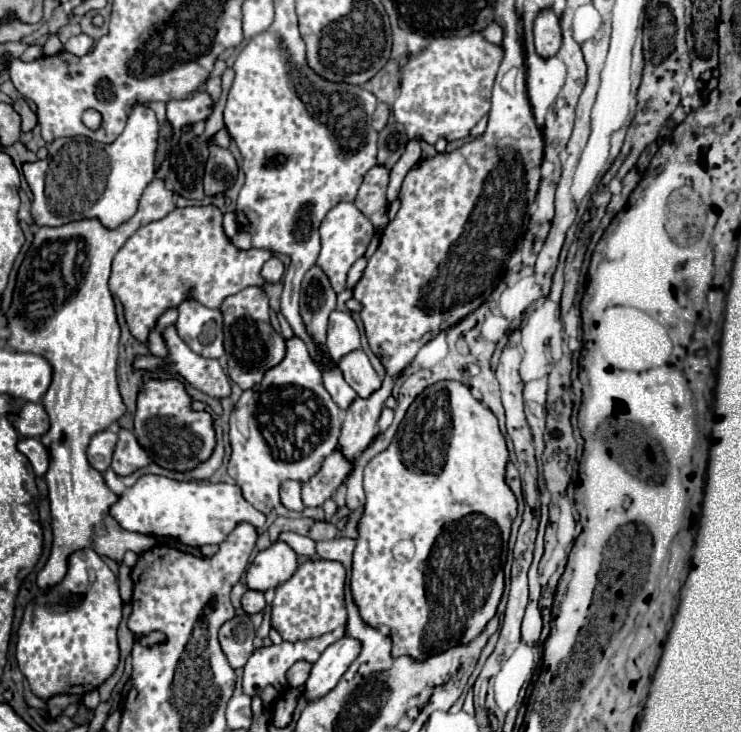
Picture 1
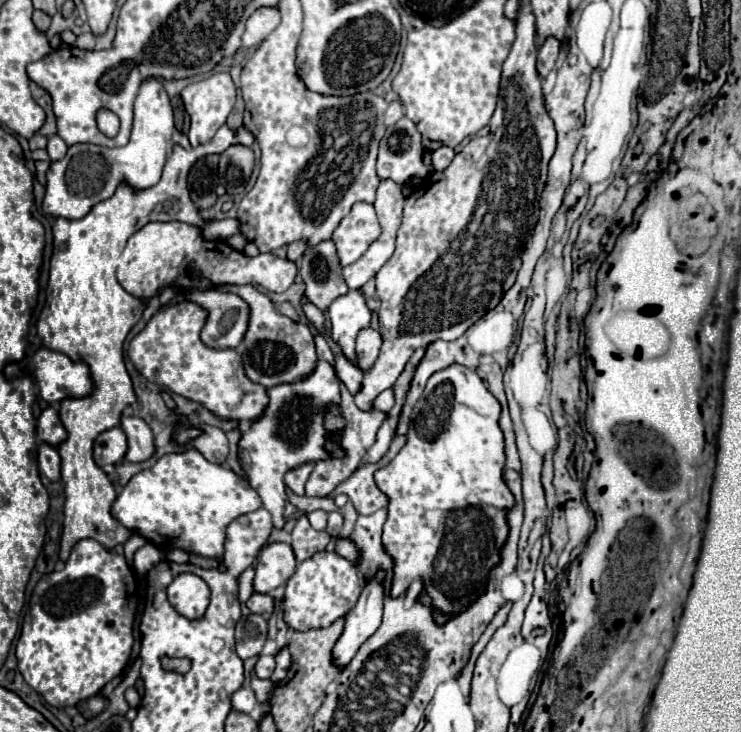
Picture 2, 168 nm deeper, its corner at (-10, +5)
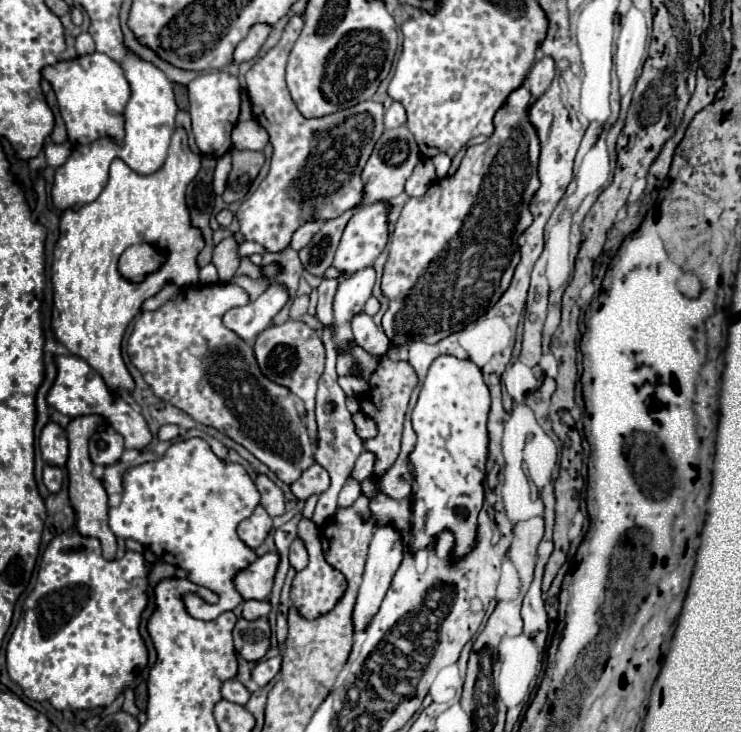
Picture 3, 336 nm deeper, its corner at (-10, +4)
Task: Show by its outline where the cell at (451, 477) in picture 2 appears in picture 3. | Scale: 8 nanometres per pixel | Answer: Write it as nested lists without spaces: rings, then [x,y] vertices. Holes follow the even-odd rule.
[[[444,354],[430,364],[412,410],[412,424],[418,434],[416,448],[410,454],[416,498],[412,508],[412,552],[426,548],[444,530],[452,530],[456,536],[454,558],[464,558],[474,546],[478,512],[484,502],[482,480],[488,460],[488,412],[490,392],[480,368],[472,360]]]

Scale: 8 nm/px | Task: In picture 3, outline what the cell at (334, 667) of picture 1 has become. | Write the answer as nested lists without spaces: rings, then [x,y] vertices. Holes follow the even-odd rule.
[[[390,524],[378,526],[374,530],[372,542],[370,542],[368,560],[366,560],[366,568],[364,568],[364,578],[362,578],[362,584],[360,584],[360,590],[358,590],[358,598],[356,598],[356,606],[354,606],[354,628],[356,630],[366,628],[370,624],[372,616],[378,612],[380,602],[384,600],[384,594],[386,594],[386,590],[388,590],[390,582],[392,582],[392,576],[396,574],[402,558],[404,558],[402,534]]]

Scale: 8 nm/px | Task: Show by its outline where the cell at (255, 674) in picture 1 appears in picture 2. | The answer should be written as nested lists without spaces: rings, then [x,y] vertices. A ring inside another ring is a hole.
[[[260,655],[258,663],[256,663],[256,677],[270,679],[272,673],[274,673],[274,657],[272,655]]]

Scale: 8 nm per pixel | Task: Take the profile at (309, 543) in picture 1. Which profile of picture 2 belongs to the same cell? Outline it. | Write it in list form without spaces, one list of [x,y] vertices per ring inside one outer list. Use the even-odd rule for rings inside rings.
[[[318,359],[316,369],[308,377],[304,377],[304,381],[294,381],[288,385],[276,385],[276,387],[268,389],[268,405],[266,405],[264,413],[260,415],[260,419],[250,421],[250,427],[242,433],[242,437],[238,441],[240,467],[244,469],[250,485],[258,491],[262,505],[272,513],[274,527],[280,531],[285,524],[283,509],[286,504],[286,485],[284,483],[286,473],[292,469],[298,469],[300,465],[306,465],[306,463],[330,459],[328,449],[326,449],[328,429],[324,429],[324,409],[328,409],[328,405],[340,405],[340,381],[336,379],[334,367],[328,361]]]

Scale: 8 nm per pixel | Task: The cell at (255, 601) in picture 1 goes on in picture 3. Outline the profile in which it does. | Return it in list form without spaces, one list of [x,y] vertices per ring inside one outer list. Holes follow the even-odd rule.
[[[246,600],[244,602],[244,610],[242,610],[242,616],[246,620],[256,620],[256,618],[262,618],[262,616],[268,616],[270,612],[270,606],[266,600],[258,602],[258,600]]]

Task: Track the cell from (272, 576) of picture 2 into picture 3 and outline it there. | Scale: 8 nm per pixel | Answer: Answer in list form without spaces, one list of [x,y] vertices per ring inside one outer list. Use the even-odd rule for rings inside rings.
[[[276,552],[260,556],[256,562],[236,572],[234,586],[244,600],[266,600],[272,590],[280,556]]]

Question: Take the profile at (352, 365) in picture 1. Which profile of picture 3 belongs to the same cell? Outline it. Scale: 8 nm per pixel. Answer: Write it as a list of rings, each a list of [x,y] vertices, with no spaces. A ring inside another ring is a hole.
[[[360,312],[356,316],[352,316],[352,332],[354,332],[354,340],[370,354],[382,356],[388,352],[390,348],[390,340],[388,336],[378,330],[378,326],[374,324],[372,316],[368,316],[366,312]]]

